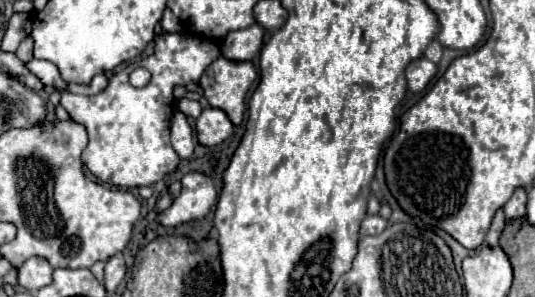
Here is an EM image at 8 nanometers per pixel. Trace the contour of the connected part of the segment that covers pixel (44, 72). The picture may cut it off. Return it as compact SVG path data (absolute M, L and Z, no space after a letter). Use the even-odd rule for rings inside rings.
M32 60L26 64L26 68L38 76L42 80L44 86L52 86L52 88L64 88L66 82L60 78L58 74L58 68L52 64L52 62L46 62L46 60Z

